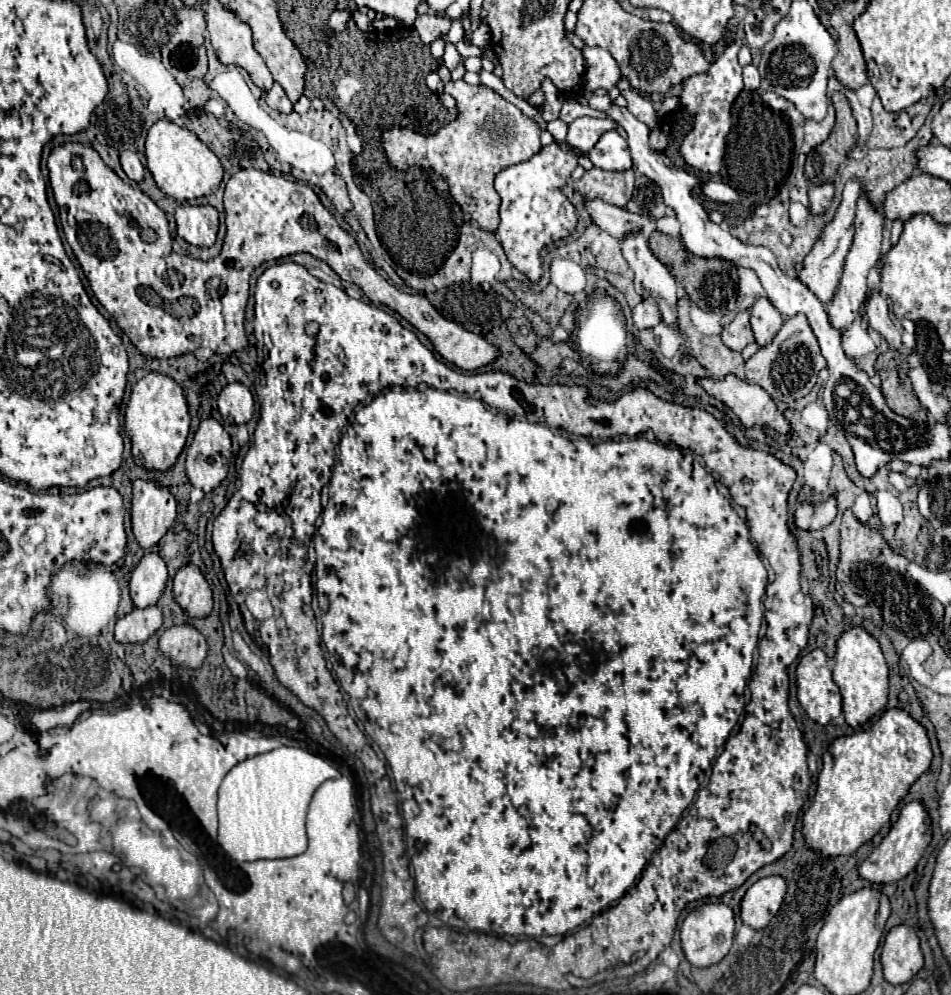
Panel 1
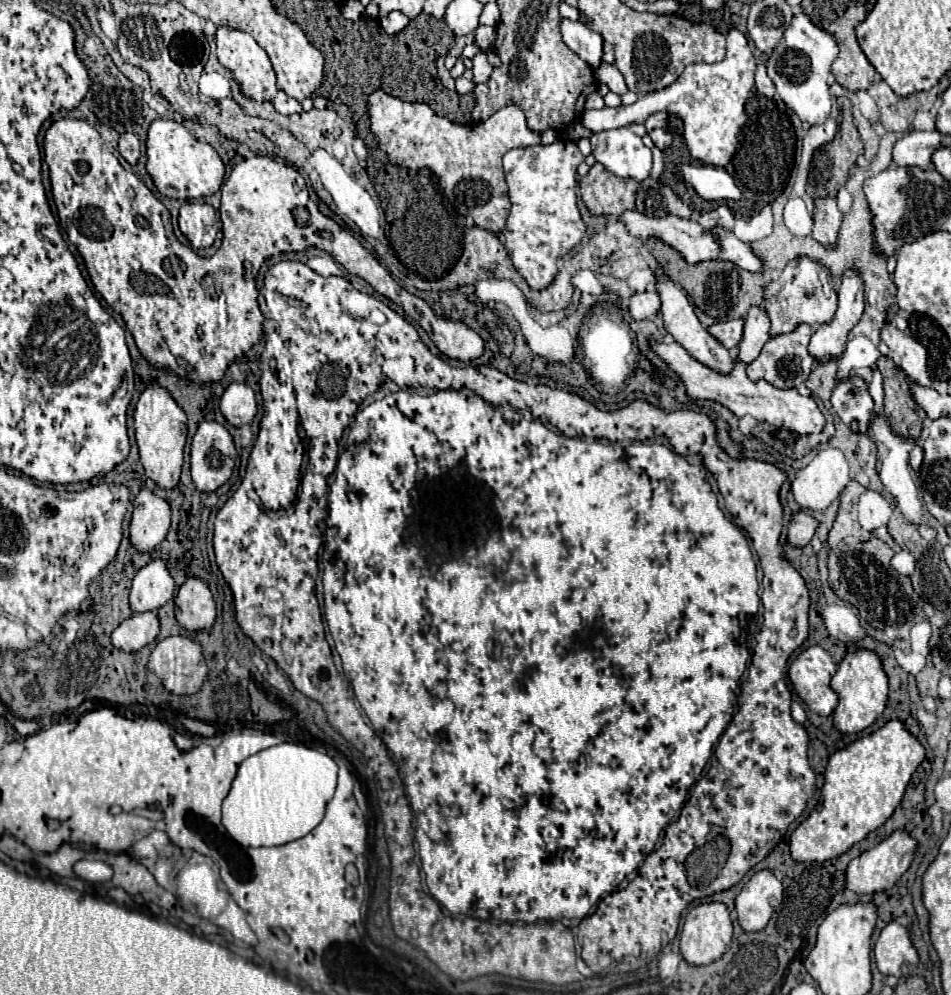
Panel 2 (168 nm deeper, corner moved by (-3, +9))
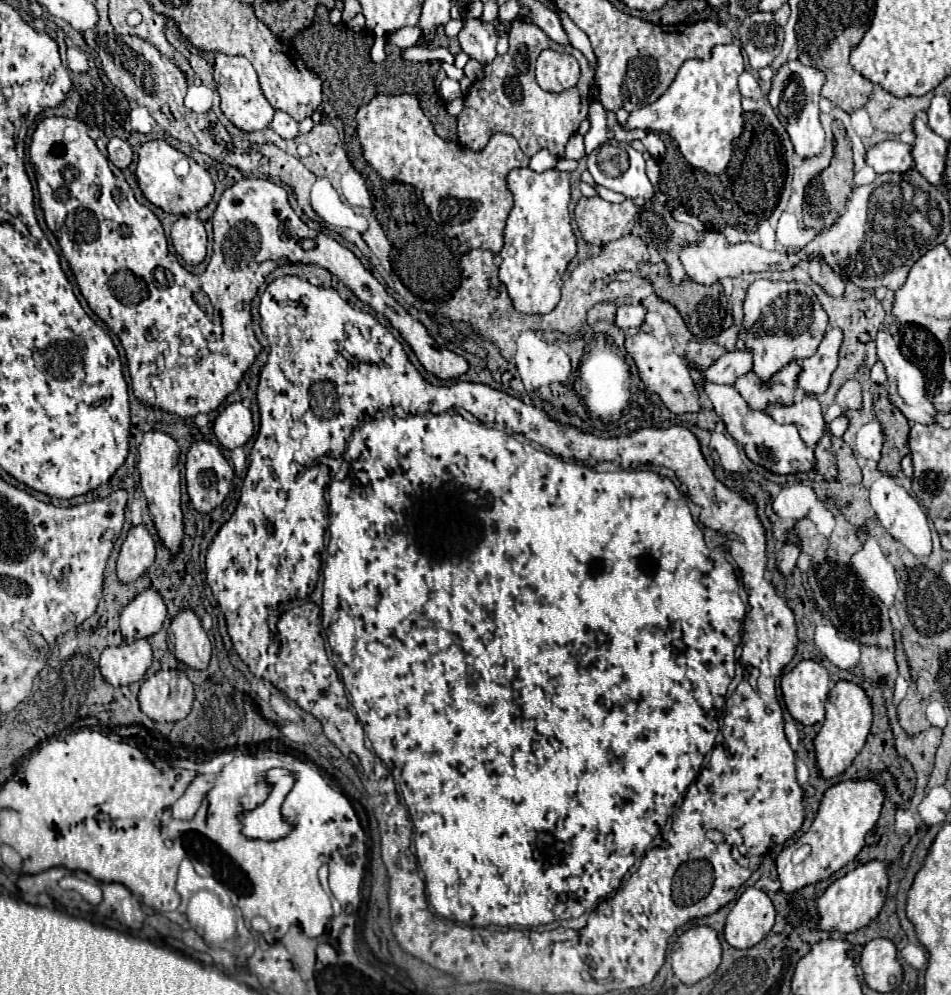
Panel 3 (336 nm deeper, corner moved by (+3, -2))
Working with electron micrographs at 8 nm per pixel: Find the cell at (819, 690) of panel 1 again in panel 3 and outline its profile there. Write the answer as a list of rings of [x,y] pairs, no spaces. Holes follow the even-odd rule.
[[[801,661],[781,679],[783,701],[791,717],[803,725],[823,723],[829,675],[817,661]]]

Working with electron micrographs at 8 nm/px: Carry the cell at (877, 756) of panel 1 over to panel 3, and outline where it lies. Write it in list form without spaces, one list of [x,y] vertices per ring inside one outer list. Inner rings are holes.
[[[869,779],[869,781],[841,781],[833,787],[829,787],[821,799],[819,813],[817,813],[813,825],[809,827],[809,831],[795,845],[785,847],[779,853],[779,857],[775,859],[781,891],[795,893],[801,887],[823,881],[823,879],[831,877],[835,871],[849,865],[857,857],[857,853],[861,851],[861,847],[865,843],[865,835],[875,827],[881,807],[883,807],[883,799],[885,799],[883,789],[873,779]],[[803,843],[809,843],[813,847],[813,851],[803,863],[793,865],[791,853],[795,849],[799,849]]]

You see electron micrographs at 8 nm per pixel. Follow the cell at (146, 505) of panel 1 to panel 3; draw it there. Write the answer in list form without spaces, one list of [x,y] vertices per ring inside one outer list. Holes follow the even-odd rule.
[[[139,525],[133,527],[121,547],[117,559],[117,577],[121,583],[133,583],[139,579],[155,559],[155,541],[149,531]]]

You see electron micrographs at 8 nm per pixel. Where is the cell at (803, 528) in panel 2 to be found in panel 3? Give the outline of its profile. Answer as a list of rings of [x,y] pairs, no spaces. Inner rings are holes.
[[[785,543],[781,547],[781,551],[777,553],[777,571],[781,575],[791,575],[793,569],[795,569],[795,563],[797,563],[797,557],[799,557],[799,547],[795,543]]]

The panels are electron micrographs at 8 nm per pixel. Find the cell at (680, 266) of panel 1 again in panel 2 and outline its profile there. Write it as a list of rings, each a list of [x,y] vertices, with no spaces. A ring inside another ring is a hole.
[[[649,238],[647,244],[651,248],[651,254],[657,258],[657,262],[665,268],[665,274],[681,284],[689,296],[693,298],[693,302],[709,316],[713,318],[725,318],[729,308],[731,308],[731,272],[735,268],[733,262],[725,262],[725,260],[707,260],[707,262],[699,262],[699,264],[687,264],[685,258],[681,256],[681,252],[677,252],[675,248],[671,248],[669,244],[661,242],[659,238]]]

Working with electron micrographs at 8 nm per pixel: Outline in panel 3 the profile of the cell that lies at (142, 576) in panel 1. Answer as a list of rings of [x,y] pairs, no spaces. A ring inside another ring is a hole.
[[[145,589],[121,611],[121,633],[125,643],[147,639],[155,635],[167,617],[167,607],[161,595],[153,589]]]

